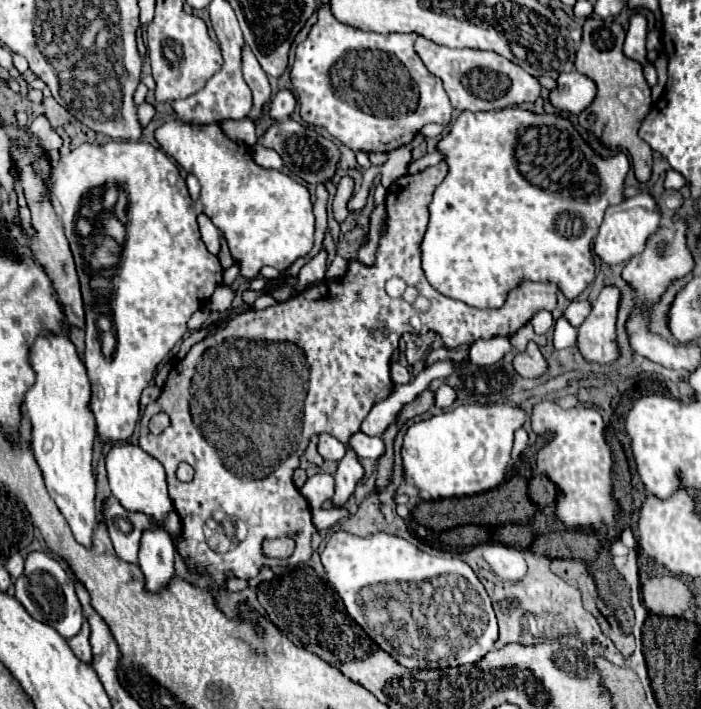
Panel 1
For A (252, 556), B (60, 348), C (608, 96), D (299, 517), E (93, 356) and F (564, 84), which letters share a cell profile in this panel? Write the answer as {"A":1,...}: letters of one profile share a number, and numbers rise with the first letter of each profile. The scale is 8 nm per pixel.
{"A":1,"B":2,"C":3,"D":1,"E":4,"F":5}

